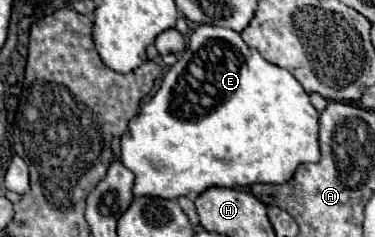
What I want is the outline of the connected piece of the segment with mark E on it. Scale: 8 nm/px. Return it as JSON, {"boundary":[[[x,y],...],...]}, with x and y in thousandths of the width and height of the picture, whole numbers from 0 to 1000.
{"boundary":[[[536,101],[531,118],[515,127],[504,160],[504,194],[493,219],[477,236],[477,253],[451,287],[451,304],[435,321],[435,346],[424,380],[403,405],[397,430],[376,447],[376,473],[344,515],[344,557],[323,574],[323,684],[339,717],[360,734],[360,776],[355,776],[355,827],[424,827],[424,835],[504,835],[520,844],[536,810],[547,810],[563,785],[600,785],[600,793],[653,793],[680,768],[712,768],[712,776],[760,776],[781,726],[792,717],[797,692],[808,684],[845,684],[856,667],[851,641],[851,473],[835,456],[824,430],[824,397],[803,371],[803,354],[781,329],[776,304],[760,287],[744,287],[723,262],[712,262],[685,211],[664,203],[643,143],[611,118],[589,110],[563,110],[563,101]]]}

